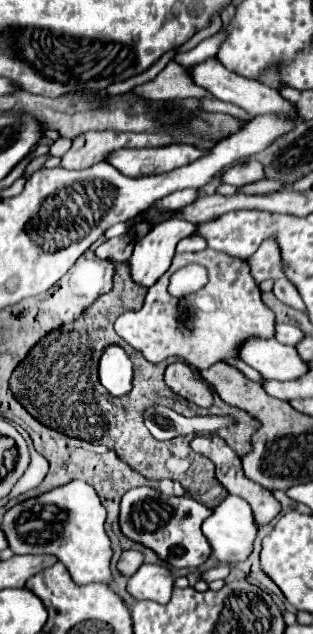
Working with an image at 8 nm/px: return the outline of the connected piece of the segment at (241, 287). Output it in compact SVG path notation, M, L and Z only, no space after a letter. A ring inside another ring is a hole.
M202 250L196 254L174 254L170 268L148 288L146 302L138 312L122 314L114 330L132 348L140 350L146 360L162 362L168 356L180 356L190 366L204 370L222 358L236 358L238 346L250 336L274 336L274 312L262 302L260 290L250 276L248 264L216 250ZM186 264L200 264L208 270L208 284L196 294L176 300L168 294L170 276Z

